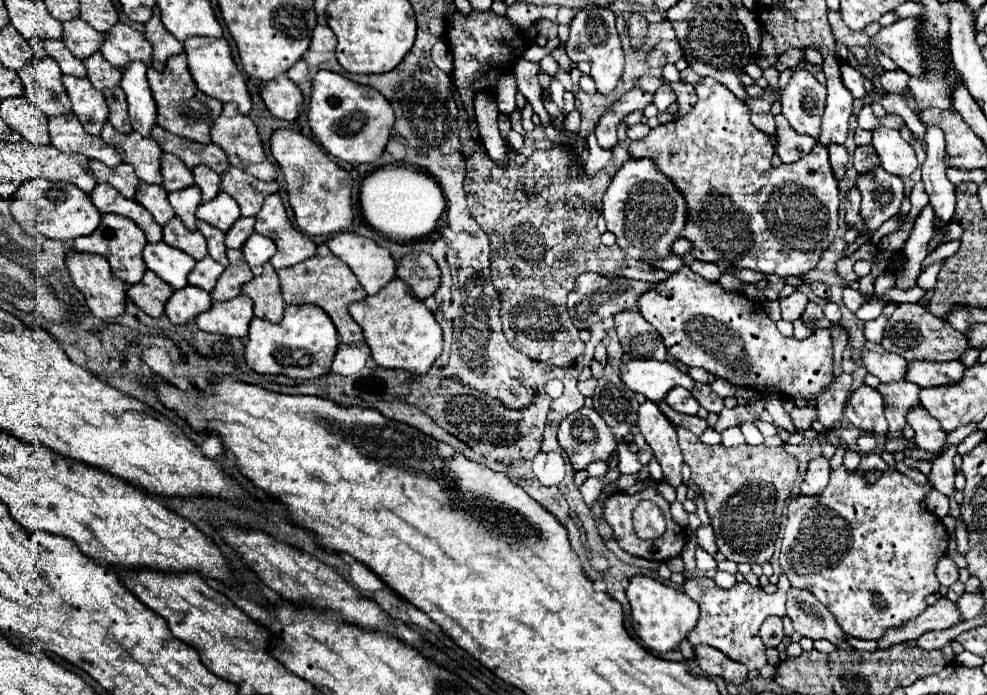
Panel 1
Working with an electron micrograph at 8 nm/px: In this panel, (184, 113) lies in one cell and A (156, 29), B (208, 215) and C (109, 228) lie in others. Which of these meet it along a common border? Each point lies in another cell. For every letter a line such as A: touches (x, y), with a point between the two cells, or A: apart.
A: touches (175, 55)
B: apart
C: apart

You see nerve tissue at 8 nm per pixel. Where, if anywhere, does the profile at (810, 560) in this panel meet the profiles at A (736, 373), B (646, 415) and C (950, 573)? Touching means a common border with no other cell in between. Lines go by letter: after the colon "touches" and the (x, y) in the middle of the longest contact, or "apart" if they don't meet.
A: apart
B: apart
C: touches (935, 568)

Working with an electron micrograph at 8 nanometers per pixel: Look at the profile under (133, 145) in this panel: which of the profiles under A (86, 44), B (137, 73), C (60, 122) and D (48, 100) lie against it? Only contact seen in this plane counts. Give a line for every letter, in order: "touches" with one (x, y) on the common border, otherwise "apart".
A: apart
B: touches (141, 134)
C: touches (112, 147)
D: apart

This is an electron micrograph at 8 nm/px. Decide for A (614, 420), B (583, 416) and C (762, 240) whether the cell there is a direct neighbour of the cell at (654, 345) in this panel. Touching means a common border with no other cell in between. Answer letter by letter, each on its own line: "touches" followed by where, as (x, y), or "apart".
A: touches (618, 340)
B: apart
C: apart

